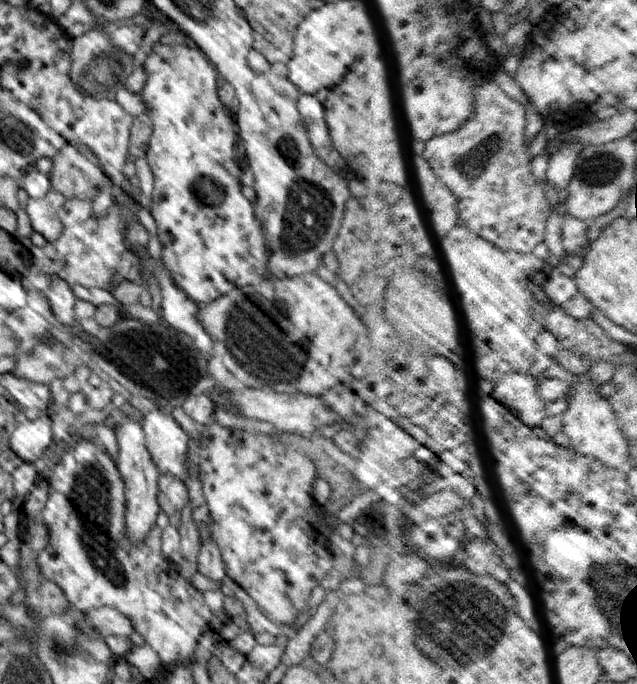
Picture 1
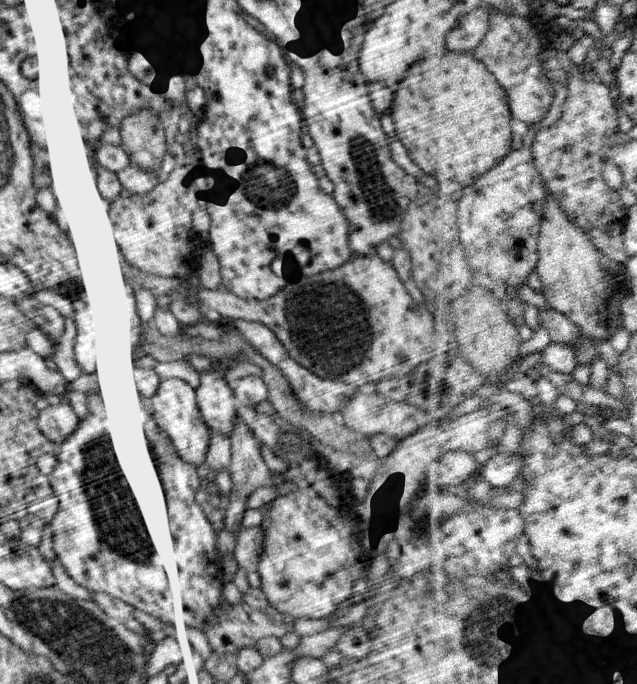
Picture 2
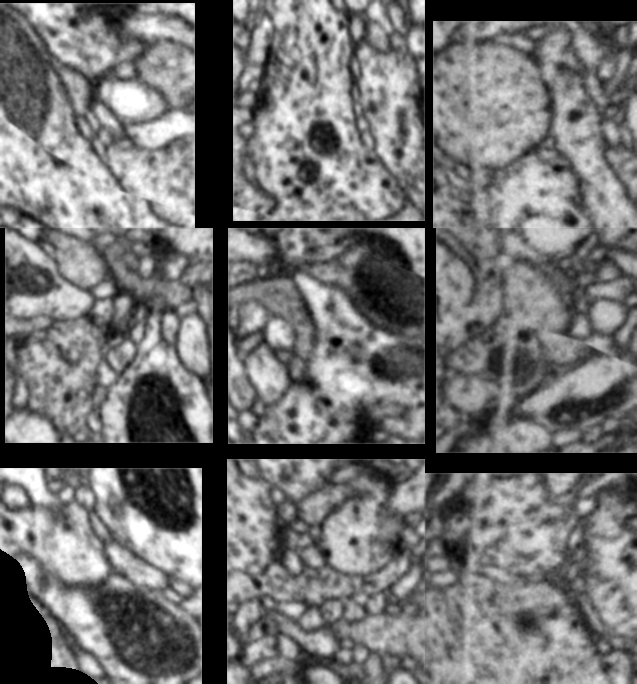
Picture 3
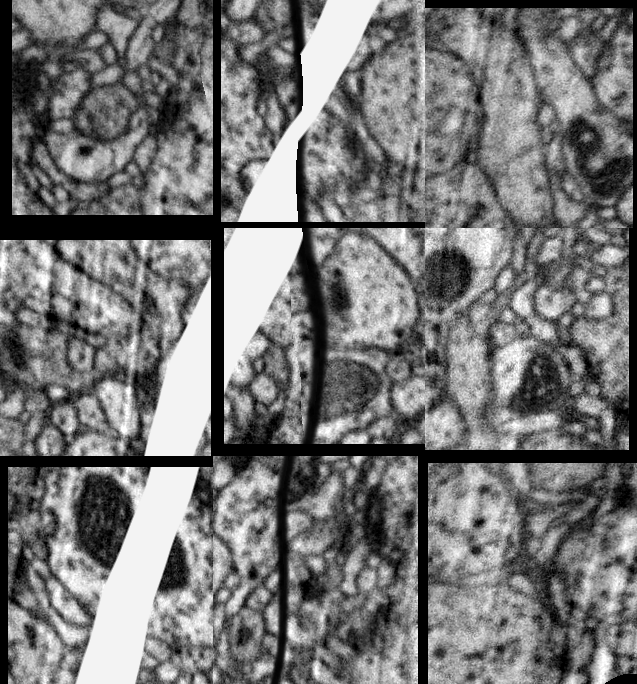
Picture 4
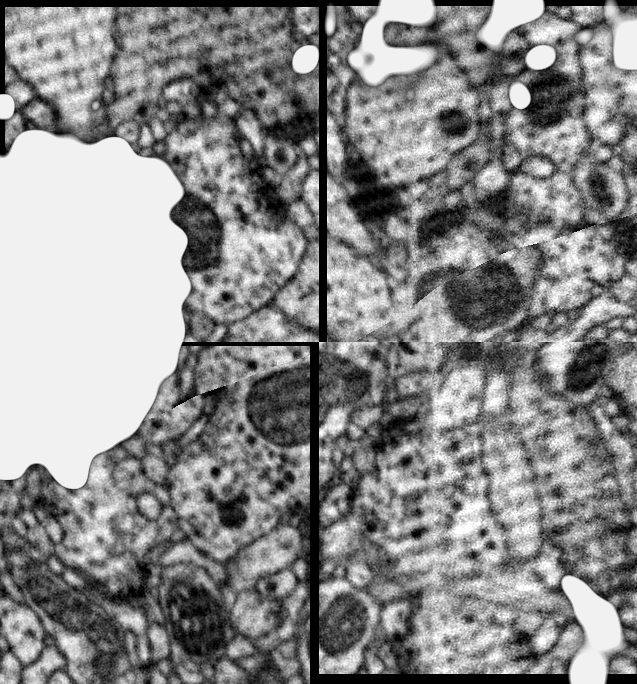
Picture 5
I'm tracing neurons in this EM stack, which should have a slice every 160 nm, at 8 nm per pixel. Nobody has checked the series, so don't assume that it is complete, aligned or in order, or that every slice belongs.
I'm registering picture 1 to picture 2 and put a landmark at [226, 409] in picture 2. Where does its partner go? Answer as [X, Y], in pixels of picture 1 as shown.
[161, 420]

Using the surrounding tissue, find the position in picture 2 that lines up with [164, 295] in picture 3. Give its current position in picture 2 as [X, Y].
[87, 352]

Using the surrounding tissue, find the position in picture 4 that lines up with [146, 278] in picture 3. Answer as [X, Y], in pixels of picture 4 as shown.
[69, 363]

